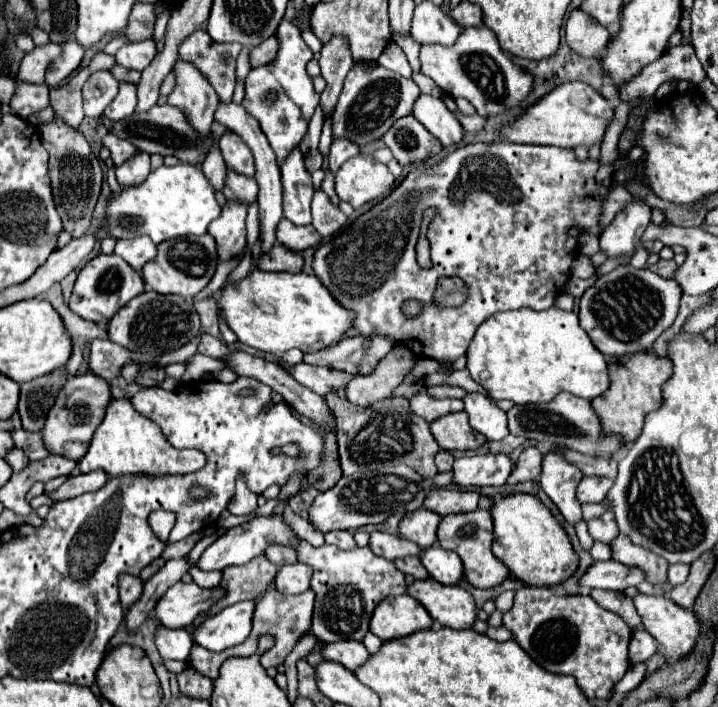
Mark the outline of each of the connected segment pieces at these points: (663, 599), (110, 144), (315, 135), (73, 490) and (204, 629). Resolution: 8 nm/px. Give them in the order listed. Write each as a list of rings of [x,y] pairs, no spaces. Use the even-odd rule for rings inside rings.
[[[639,594],[633,598],[633,602],[635,602],[639,616],[643,618],[645,630],[659,642],[663,654],[669,660],[679,660],[681,656],[689,654],[693,650],[693,644],[697,642],[697,636],[699,636],[699,618],[693,610],[687,610],[687,608],[681,608],[679,604],[673,604],[673,600],[669,600],[667,596]]]
[[[113,134],[103,136],[103,146],[109,148],[109,152],[111,152],[111,160],[115,162],[115,166],[123,164],[127,158],[131,158],[133,154],[139,152],[139,150],[135,150],[133,144],[129,144],[127,140],[121,140],[121,138],[113,136]]]
[[[321,106],[315,110],[315,116],[309,120],[307,134],[301,140],[301,152],[307,154],[309,150],[317,150],[319,146],[319,136],[321,136],[321,126],[323,126],[323,116],[321,116]]]
[[[97,470],[97,472],[87,472],[87,474],[79,474],[75,478],[69,478],[65,484],[61,484],[57,490],[53,490],[49,494],[51,500],[59,502],[59,500],[67,500],[67,498],[75,498],[79,494],[85,494],[85,492],[93,492],[93,490],[99,490],[105,482],[107,482],[109,476],[105,476],[105,472]]]
[[[245,600],[225,608],[223,612],[217,612],[215,616],[209,616],[193,630],[195,644],[211,652],[223,652],[225,648],[241,644],[251,632],[253,608],[255,602]]]

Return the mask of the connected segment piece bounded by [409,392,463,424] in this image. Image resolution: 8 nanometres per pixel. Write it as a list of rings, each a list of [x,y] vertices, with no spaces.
[[[415,394],[411,400],[409,400],[409,408],[415,416],[423,418],[425,422],[433,422],[445,414],[451,414],[451,412],[459,412],[463,410],[463,402],[461,400],[455,400],[455,398],[445,398],[445,400],[435,400],[435,398],[429,398],[427,394]]]

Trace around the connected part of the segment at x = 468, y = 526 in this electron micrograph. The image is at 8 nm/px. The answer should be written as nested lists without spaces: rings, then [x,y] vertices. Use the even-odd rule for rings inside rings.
[[[473,510],[467,514],[449,514],[441,520],[439,530],[437,530],[439,546],[445,550],[459,552],[461,548],[461,560],[465,566],[465,578],[477,586],[477,588],[493,588],[493,586],[483,586],[483,584],[501,584],[505,578],[509,578],[507,566],[497,560],[491,552],[493,544],[493,518],[485,510]],[[461,528],[461,530],[459,530]]]

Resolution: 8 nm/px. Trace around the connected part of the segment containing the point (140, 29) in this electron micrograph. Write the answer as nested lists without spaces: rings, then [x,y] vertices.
[[[137,2],[133,6],[133,12],[129,14],[129,26],[125,28],[125,32],[121,32],[129,42],[139,42],[139,40],[147,40],[153,34],[153,26],[155,26],[155,10],[153,4],[143,4]]]

